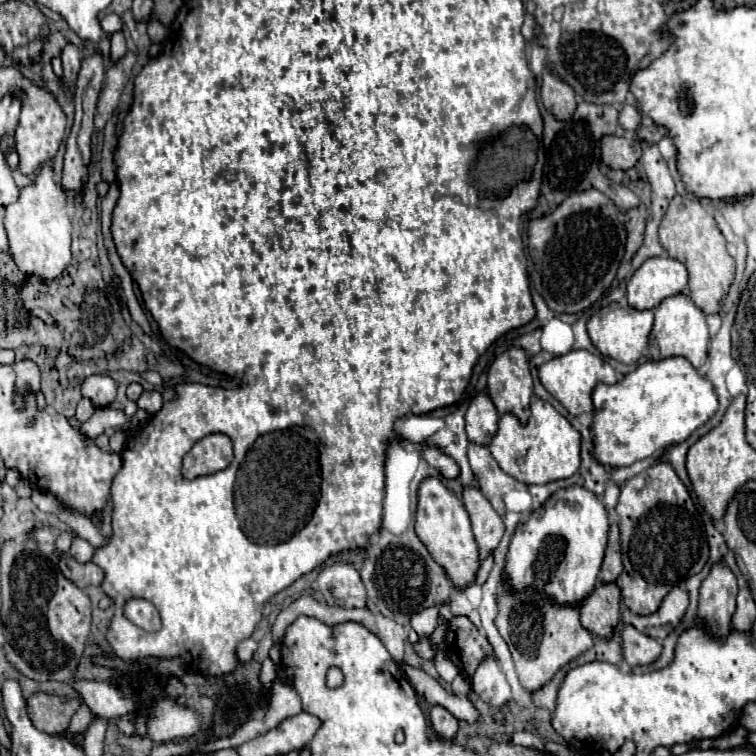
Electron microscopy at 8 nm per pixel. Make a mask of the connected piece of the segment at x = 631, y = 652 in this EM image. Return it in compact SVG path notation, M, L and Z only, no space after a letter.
M626 626L620 636L622 636L622 658L630 666L652 664L662 652L662 646L656 640L638 632L634 626Z

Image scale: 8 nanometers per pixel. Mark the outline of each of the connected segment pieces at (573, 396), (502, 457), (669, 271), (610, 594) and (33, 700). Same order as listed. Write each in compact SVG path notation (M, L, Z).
M570 350L568 354L564 356L558 356L550 362L544 362L540 368L538 368L538 376L540 376L540 382L542 386L572 414L572 416L578 416L582 412L592 412L592 390L598 382L604 382L604 384L614 384L616 382L616 372L614 368L598 354L592 354L588 350Z
M540 398L532 400L532 416L526 424L522 424L514 414L502 414L498 420L498 432L488 448L498 466L524 484L548 484L552 480L570 478L580 466L578 430L574 430L550 402Z
M660 256L646 260L628 282L628 304L636 310L652 310L664 298L686 292L686 266L674 258Z
M598 582L580 602L580 622L592 634L610 638L620 620L620 588L614 582Z
M34 692L28 698L28 714L34 726L48 734L66 732L70 718L80 706L80 698L64 698L56 694Z

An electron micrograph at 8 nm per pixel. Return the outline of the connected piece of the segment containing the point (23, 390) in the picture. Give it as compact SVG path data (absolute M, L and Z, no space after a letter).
M16 362L16 386L14 386L14 406L20 410L28 394L40 392L40 370L34 362Z

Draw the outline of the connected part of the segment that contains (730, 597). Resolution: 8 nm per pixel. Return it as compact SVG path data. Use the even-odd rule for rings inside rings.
M716 562L700 588L698 618L704 620L706 626L718 636L730 632L730 618L736 610L736 594L736 576L724 566L724 562Z

